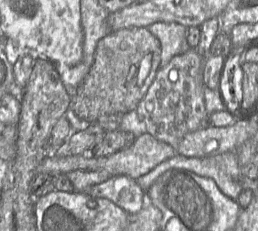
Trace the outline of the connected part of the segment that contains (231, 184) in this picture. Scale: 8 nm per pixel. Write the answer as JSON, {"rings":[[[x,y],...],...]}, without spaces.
{"rings":[[[235,152],[207,157],[188,157],[178,154],[157,165],[149,173],[136,179],[146,192],[165,172],[171,169],[183,169],[211,178],[220,190],[229,198],[237,201],[242,191],[238,178],[242,174]]]}

